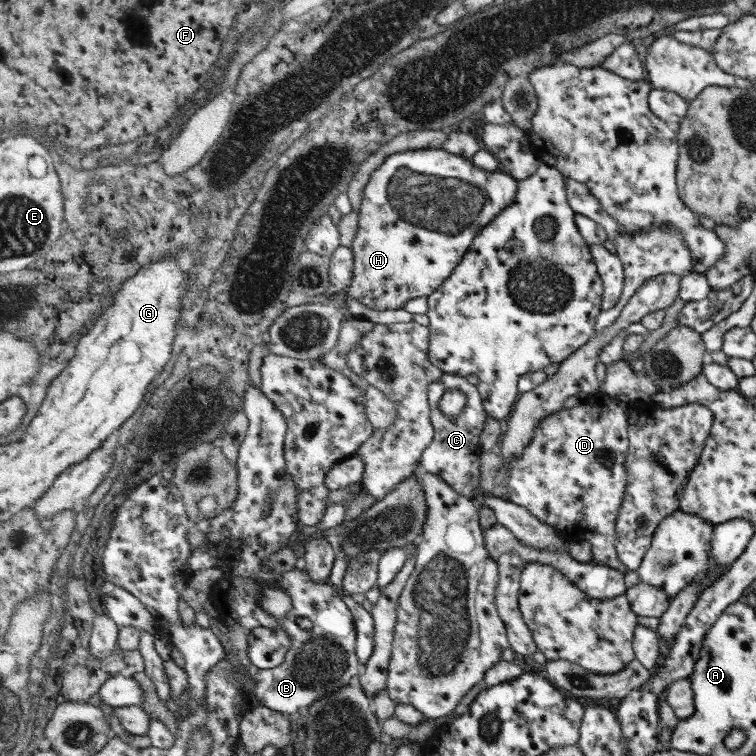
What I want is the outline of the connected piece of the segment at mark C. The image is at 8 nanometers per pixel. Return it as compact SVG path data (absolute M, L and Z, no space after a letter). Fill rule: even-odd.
M445 373L441 380L437 380L437 382L433 382L429 386L428 400L432 408L432 423L434 424L435 434L432 445L423 453L420 465L427 471L439 475L450 485L453 485L455 490L471 499L481 474L479 442L483 431L485 431L485 424L488 419L484 398L478 390L478 386L473 386L467 378ZM451 390L461 390L467 395L467 406L465 406L461 415L454 420L447 419L439 409L443 396Z

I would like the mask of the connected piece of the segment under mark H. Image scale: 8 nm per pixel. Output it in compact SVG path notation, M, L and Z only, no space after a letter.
M420 148L419 150L409 150L409 152L400 152L388 156L382 165L373 171L370 181L365 188L365 197L363 197L360 213L359 213L359 230L354 238L352 249L355 259L353 269L354 279L349 288L346 288L345 294L355 298L365 306L373 310L399 310L405 308L405 305L414 298L422 296L431 296L435 293L445 281L455 272L457 265L463 260L463 257L469 252L471 244L487 226L496 220L496 216L504 212L509 205L516 200L517 194L520 192L519 180L513 175L499 171L487 171L477 166L472 160L457 156L441 148Z

